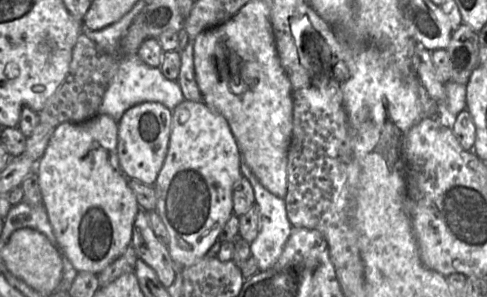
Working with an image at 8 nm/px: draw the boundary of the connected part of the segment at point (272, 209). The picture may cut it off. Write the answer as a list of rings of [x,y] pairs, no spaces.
[[[241,154],[240,161],[241,173],[253,188],[255,204],[259,211],[259,233],[256,239],[250,243],[251,256],[255,258],[259,271],[266,271],[272,268],[280,258],[293,226],[287,217],[285,199],[275,196],[259,182]]]

